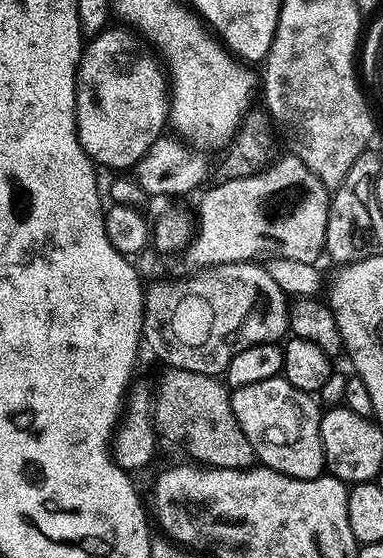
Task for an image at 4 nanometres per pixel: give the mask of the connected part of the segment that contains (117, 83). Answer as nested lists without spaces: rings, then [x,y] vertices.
[[[108,29],[94,36],[84,46],[75,74],[75,124],[81,149],[85,149],[92,163],[100,168],[112,167],[115,173],[134,168],[169,123],[169,80],[160,60],[150,50],[143,51],[144,44],[130,30],[122,30]]]

